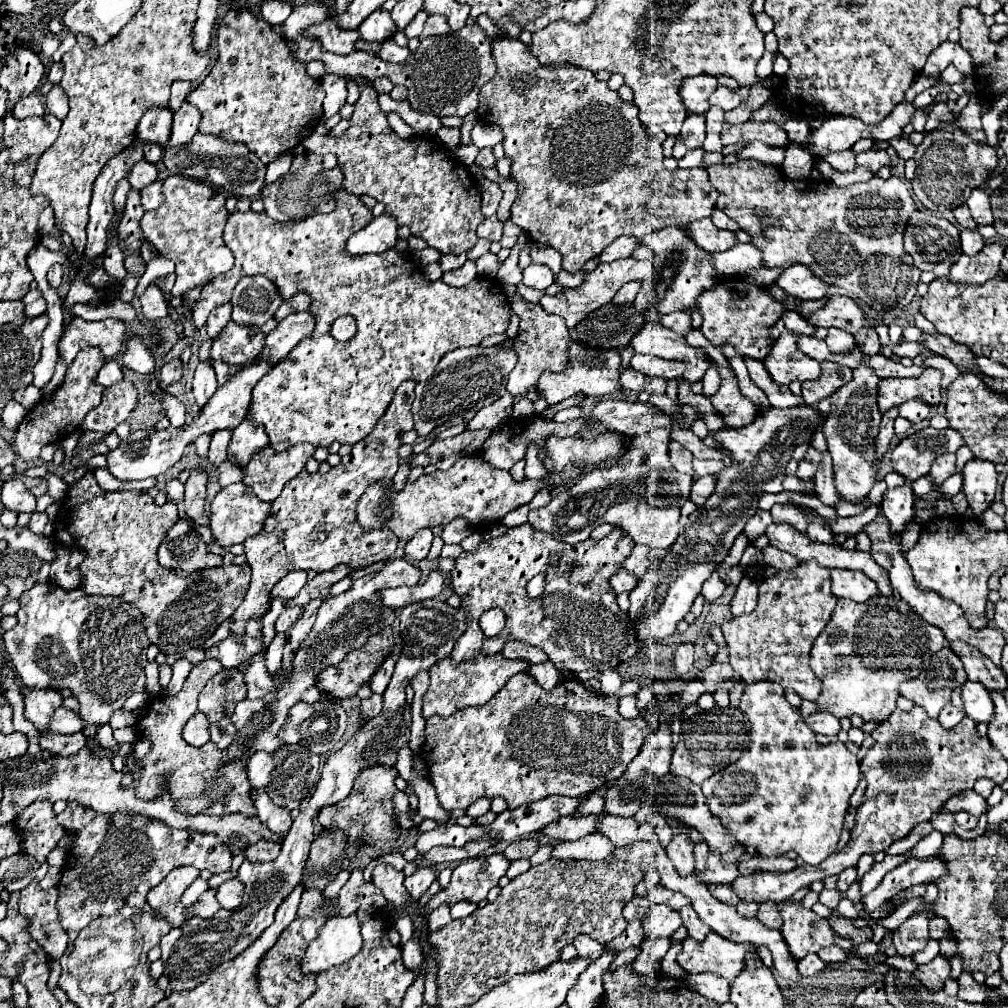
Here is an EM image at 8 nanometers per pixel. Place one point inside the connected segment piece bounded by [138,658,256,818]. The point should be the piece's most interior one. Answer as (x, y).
(197, 784)

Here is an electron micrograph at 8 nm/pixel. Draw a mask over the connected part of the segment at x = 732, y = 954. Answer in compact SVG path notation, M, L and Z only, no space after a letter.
M710 932L702 942L686 938L684 950L678 954L678 964L690 974L712 972L734 982L734 978L744 970L744 956L748 952L756 952L756 946L750 942L732 942Z

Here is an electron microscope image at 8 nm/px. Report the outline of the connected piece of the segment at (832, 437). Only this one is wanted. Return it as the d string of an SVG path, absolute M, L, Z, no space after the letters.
M862 362L856 366L852 372L866 372L866 378L854 378L850 384L844 388L836 390L830 396L830 412L828 418L822 426L824 438L828 442L828 452L834 462L834 484L840 494L844 494L844 500L856 504L860 502L876 482L876 468L874 468L874 458L876 458L876 438L878 438L878 428L880 428L880 418L882 412L878 408L878 392L856 392L854 384L878 384L880 378L876 372Z

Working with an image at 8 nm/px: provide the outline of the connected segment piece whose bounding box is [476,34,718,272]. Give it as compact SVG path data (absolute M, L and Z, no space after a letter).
M506 34L492 38L492 56L496 60L496 76L480 88L480 106L478 106L476 112L484 122L494 122L502 128L502 134L504 134L502 146L506 150L506 156L512 160L512 178L516 178L522 186L522 192L512 206L512 222L516 226L520 226L524 232L528 232L532 242L540 242L540 244L546 244L546 246L552 246L554 250L558 250L562 254L562 264L564 264L566 272L582 270L582 266L590 258L600 256L602 250L620 236L644 238L652 230L666 226L666 222L676 224L678 228L684 228L684 226L688 226L688 222L694 222L694 220L700 220L700 218L706 218L706 216L712 214L716 198L718 198L718 190L712 188L706 168L666 170L664 164L662 164L664 162L662 144L644 130L642 122L638 122L638 108L632 102L622 100L616 92L612 92L606 86L606 82L596 80L596 76L590 70L578 68L578 66L568 64L568 62L558 64L558 66L542 66L526 44L522 44L520 40L512 40Z

